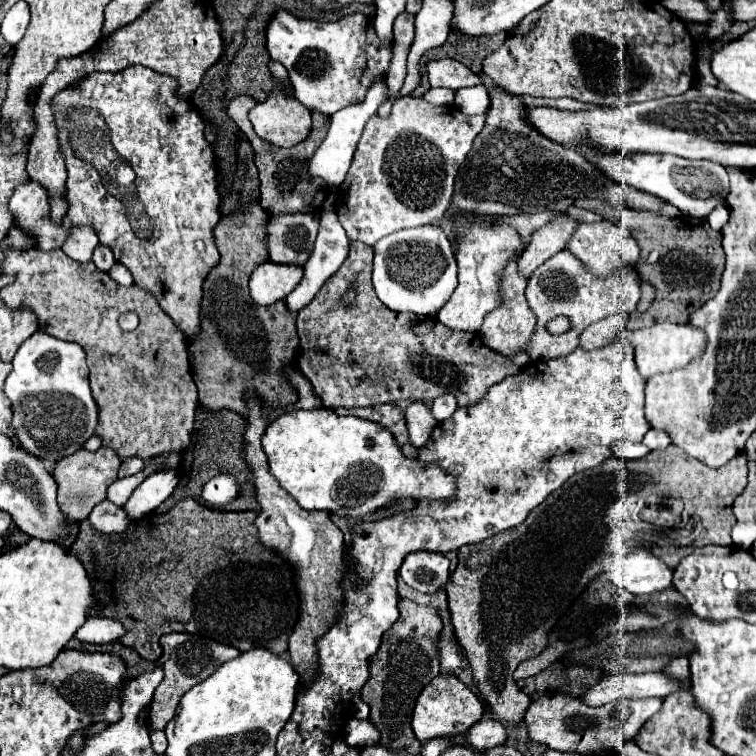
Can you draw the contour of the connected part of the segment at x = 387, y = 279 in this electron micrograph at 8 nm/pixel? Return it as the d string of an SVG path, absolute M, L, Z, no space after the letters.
M438 225L390 233L374 245L372 285L378 299L392 311L436 315L456 289L456 257L450 239Z

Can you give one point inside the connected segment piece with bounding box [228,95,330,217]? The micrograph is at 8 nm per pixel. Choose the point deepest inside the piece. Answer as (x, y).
(286, 186)

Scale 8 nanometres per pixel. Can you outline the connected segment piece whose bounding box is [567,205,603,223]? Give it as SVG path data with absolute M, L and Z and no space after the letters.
M575 205L569 207L567 212L570 213L570 215L580 219L582 222L592 223L603 220L600 215L589 210L578 208Z

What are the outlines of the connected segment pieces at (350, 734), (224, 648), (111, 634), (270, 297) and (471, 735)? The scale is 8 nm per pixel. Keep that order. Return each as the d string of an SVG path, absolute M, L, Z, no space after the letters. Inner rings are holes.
M350 719L346 723L346 745L356 747L356 745L376 745L380 733L370 721L358 721Z
M168 633L160 639L160 645L162 645L160 663L164 669L164 681L158 685L154 699L150 703L150 719L148 719L150 731L162 731L168 725L168 721L176 715L180 697L188 689L192 689L194 685L198 685L200 681L210 677L210 673L214 673L224 661L240 655L240 651L230 645L222 645L218 641L206 641L204 637L190 635L190 633Z
M90 617L78 631L76 631L76 639L86 641L86 643L112 643L118 641L122 635L126 633L126 627L116 621L116 619L108 619L108 617Z
M266 261L258 265L250 277L250 295L258 305L274 305L280 299L286 299L288 293L300 283L302 267L278 265Z
M482 719L468 729L468 743L476 749L492 749L496 745L504 745L506 739L506 725L498 719Z

